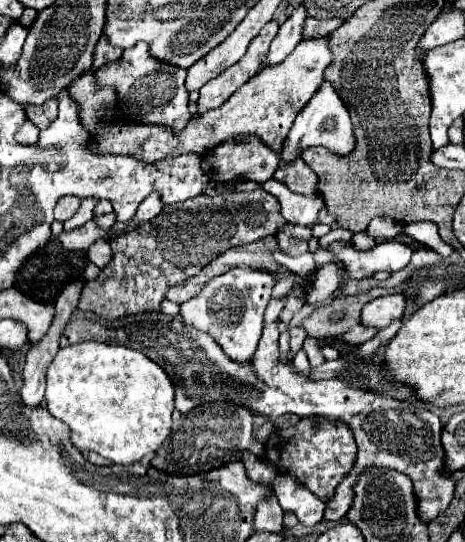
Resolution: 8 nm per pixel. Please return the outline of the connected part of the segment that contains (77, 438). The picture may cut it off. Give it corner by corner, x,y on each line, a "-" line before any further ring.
97,341
75,343
59,349
55,359
47,367
47,391
45,391
47,411
69,427
71,443
81,453
95,451
117,465
131,465
145,457
147,453
155,453
163,445
173,425
171,419
173,397
175,387
169,375
141,351
123,345
109,345

